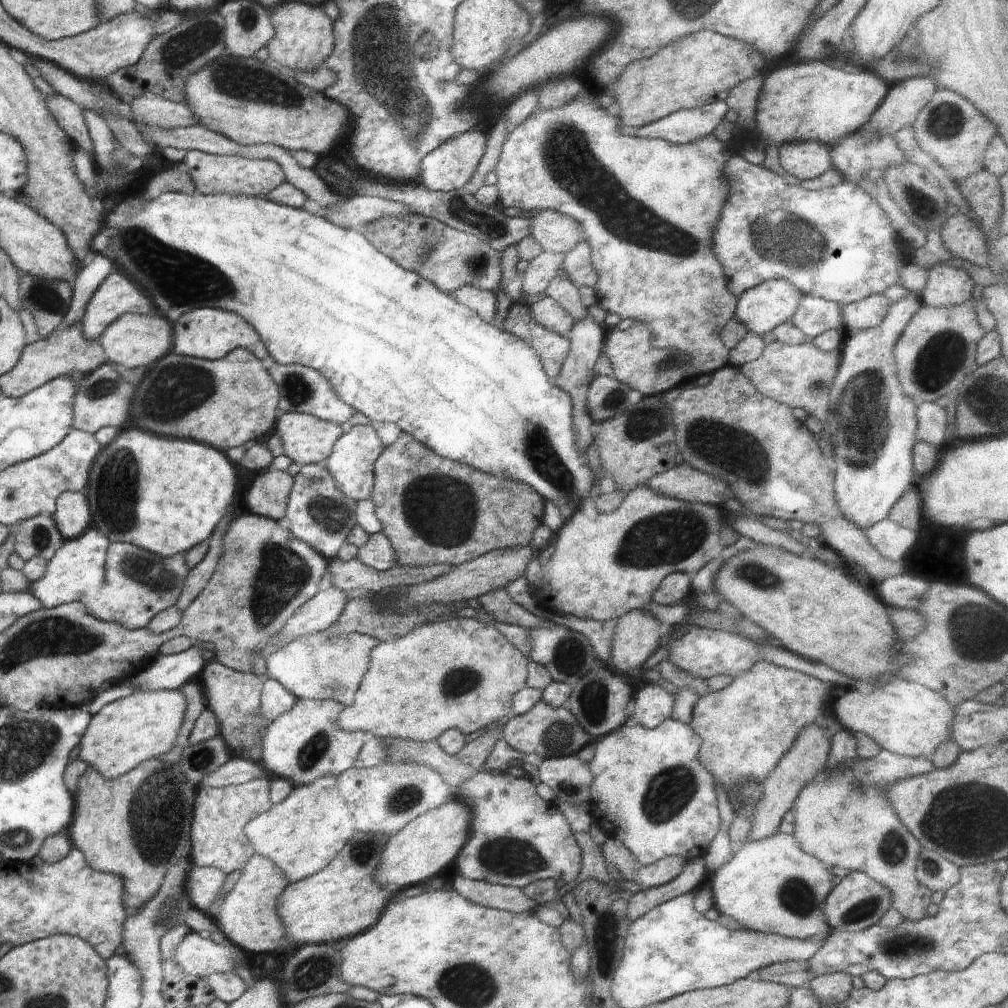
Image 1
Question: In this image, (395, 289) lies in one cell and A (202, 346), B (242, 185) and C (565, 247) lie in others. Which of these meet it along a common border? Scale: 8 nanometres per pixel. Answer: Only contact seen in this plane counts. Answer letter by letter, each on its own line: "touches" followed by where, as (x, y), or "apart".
A: touches (237, 315)
B: touches (230, 192)
C: apart

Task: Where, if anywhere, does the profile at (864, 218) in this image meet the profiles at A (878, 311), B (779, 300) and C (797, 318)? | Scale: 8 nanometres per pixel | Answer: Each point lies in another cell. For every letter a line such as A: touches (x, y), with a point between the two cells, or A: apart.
A: touches (861, 297)
B: touches (771, 279)
C: touches (822, 298)

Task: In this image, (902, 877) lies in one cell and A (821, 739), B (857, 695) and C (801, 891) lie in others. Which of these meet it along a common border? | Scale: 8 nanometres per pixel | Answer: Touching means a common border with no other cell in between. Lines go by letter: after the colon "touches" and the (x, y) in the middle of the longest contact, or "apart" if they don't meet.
A: touches (807, 783)
B: touches (904, 755)
C: touches (811, 855)

